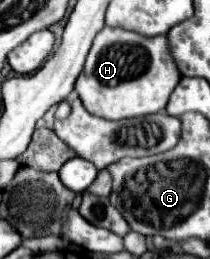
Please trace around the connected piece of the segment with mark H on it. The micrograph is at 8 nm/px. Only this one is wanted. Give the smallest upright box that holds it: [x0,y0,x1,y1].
[75,26,181,120]

